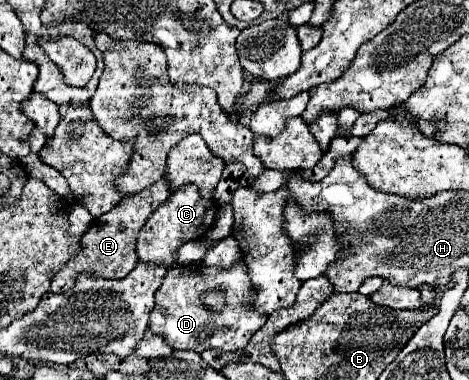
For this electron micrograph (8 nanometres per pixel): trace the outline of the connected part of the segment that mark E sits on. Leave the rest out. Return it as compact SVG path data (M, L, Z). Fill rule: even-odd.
M161 180L161 182L153 184L149 190L143 190L139 194L133 194L133 196L121 200L111 212L93 220L91 228L83 236L83 242L85 242L83 252L79 252L69 264L65 264L59 272L53 274L51 292L57 292L57 294L67 292L73 286L77 274L81 274L81 272L99 274L101 278L117 278L117 280L125 278L139 262L137 252L135 252L137 234L145 226L149 216L157 210L157 206L161 206L161 202L165 202L165 198L169 198L169 188L167 188L167 182Z

